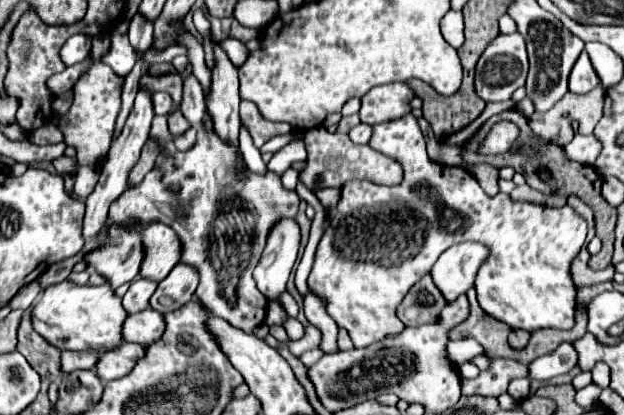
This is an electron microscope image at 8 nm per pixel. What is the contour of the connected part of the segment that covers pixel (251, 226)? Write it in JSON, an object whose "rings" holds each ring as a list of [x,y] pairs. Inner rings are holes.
{"rings":[[[199,128],[195,146],[187,152],[173,154],[181,182],[179,194],[163,186],[159,170],[151,170],[143,182],[127,188],[111,204],[109,218],[125,224],[133,224],[135,220],[141,220],[145,226],[153,221],[169,224],[183,244],[181,262],[197,268],[201,276],[195,292],[199,300],[217,316],[249,334],[263,322],[267,308],[267,298],[261,296],[253,284],[251,272],[265,246],[269,226],[281,216],[293,218],[299,208],[299,196],[297,192],[285,190],[273,172],[265,176],[249,172],[247,178],[235,176],[235,152],[237,150],[221,142],[217,134]]]}

